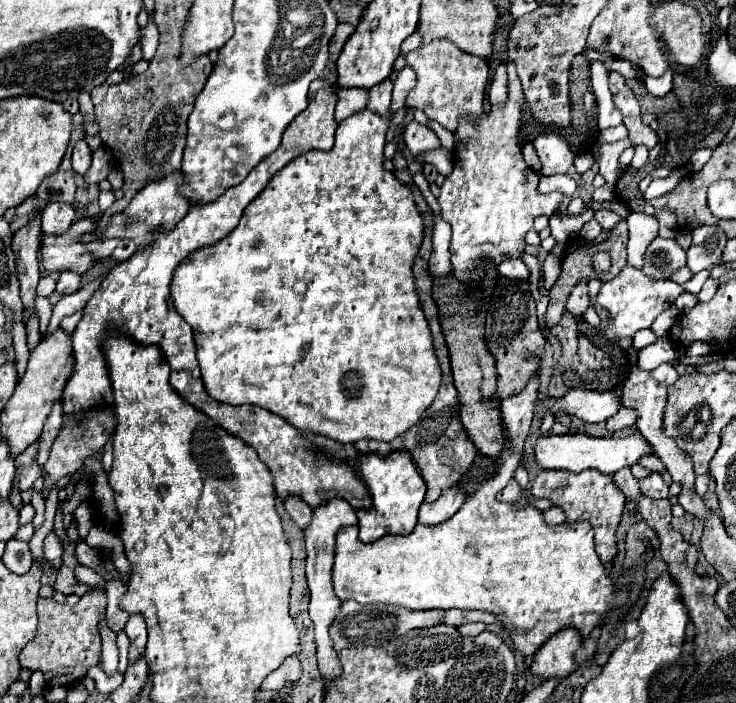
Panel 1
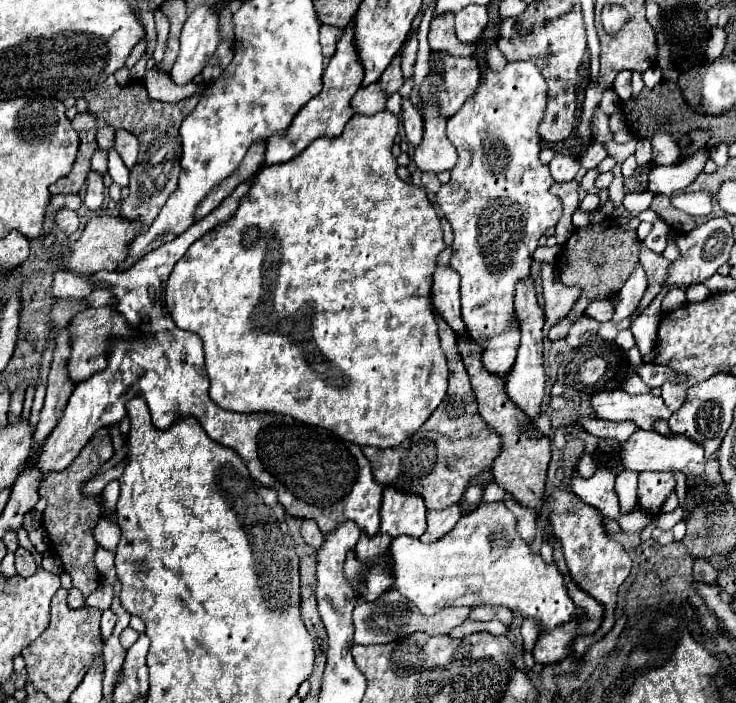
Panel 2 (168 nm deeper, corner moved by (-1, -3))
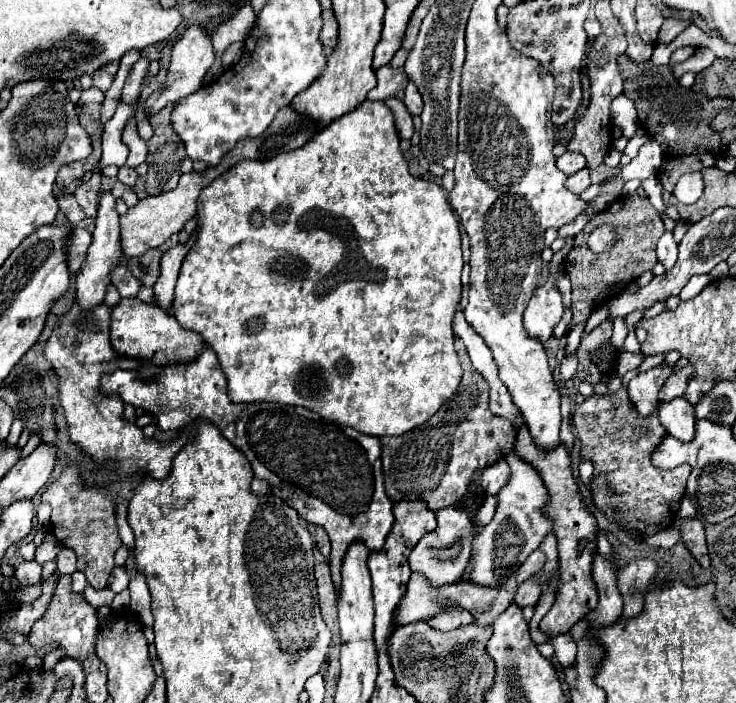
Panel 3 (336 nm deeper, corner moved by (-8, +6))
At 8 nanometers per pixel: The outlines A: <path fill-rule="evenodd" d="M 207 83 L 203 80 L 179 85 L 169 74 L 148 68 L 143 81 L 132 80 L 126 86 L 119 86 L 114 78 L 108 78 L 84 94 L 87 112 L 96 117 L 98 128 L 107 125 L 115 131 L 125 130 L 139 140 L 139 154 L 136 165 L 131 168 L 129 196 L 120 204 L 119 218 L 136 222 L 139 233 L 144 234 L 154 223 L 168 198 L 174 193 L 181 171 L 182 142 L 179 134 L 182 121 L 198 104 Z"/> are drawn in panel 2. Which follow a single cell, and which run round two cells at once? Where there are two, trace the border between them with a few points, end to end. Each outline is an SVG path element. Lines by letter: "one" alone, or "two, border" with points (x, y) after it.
A: two, border (143, 81), (143, 86), (151, 98), (167, 102), (191, 95), (196, 91), (197, 82)

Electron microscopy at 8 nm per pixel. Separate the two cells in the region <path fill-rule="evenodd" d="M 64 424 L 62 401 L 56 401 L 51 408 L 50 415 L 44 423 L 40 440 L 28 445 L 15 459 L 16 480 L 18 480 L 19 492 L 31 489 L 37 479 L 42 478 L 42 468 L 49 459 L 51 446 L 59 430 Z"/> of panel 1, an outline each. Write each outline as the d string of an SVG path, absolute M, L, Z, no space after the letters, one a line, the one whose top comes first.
M56 401L51 408L50 415L47 416L47 420L44 423L41 435L40 444L37 457L37 463L43 468L47 459L49 459L49 454L51 452L51 446L57 435L59 435L59 430L64 424L64 416L62 410L62 401Z
M40 440L28 445L15 459L16 480L19 492L31 489L37 479L42 478L42 467L37 463Z

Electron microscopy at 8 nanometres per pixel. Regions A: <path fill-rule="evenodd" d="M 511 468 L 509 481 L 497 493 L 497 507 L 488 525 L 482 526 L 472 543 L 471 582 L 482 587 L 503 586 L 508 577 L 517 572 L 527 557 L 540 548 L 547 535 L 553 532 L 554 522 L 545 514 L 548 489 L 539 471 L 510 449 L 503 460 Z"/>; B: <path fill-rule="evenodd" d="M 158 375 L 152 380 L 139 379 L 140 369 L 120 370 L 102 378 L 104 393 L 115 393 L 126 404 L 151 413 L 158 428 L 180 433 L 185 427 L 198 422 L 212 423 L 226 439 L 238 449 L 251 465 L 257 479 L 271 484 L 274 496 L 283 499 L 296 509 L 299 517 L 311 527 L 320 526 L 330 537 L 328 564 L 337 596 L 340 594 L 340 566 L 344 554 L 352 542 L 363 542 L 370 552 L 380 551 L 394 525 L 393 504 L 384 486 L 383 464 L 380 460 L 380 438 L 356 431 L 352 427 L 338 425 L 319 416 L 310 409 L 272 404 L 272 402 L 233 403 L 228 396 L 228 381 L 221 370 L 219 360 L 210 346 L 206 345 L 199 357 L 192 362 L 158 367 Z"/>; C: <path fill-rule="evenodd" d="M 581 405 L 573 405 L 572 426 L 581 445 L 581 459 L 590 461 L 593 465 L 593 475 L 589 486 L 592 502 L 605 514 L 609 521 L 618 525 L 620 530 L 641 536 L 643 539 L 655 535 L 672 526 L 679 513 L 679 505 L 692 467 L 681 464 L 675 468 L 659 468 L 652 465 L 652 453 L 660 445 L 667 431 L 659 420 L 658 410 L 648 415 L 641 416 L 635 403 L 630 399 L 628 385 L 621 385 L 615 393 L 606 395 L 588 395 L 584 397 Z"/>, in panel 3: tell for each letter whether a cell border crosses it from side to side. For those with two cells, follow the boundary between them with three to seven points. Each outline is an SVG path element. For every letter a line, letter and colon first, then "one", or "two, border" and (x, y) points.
A: one
B: one
C: one

